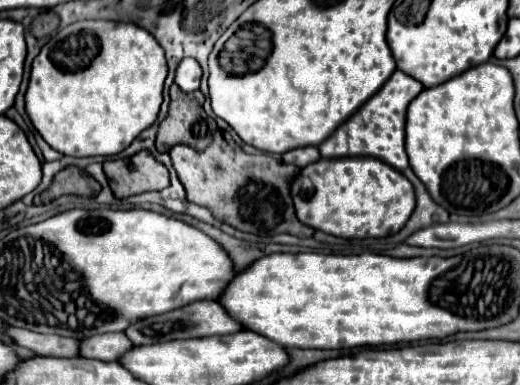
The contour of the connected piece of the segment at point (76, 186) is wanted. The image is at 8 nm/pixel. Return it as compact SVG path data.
M67 166L65 170L61 170L53 178L51 186L45 190L45 198L47 200L55 200L55 198L59 198L63 194L93 196L93 194L99 194L99 190L101 190L101 186L91 174L83 172L77 166Z

